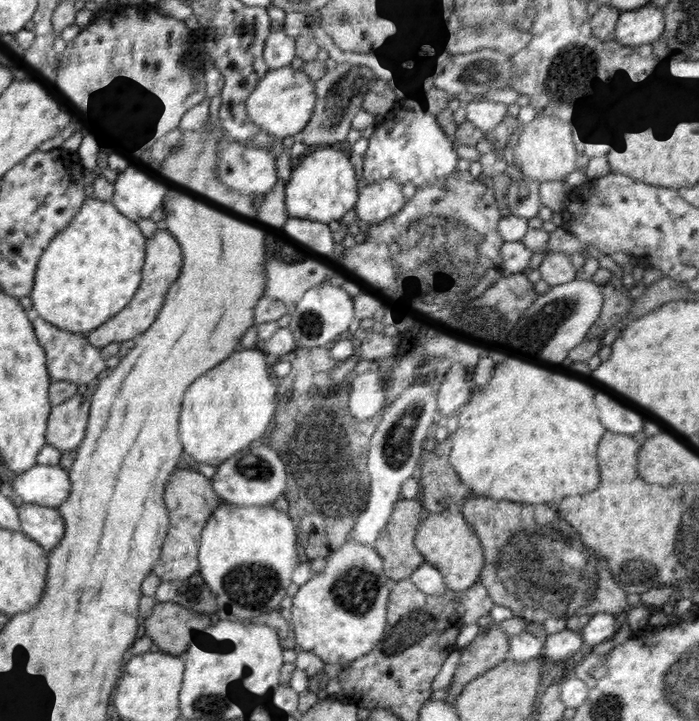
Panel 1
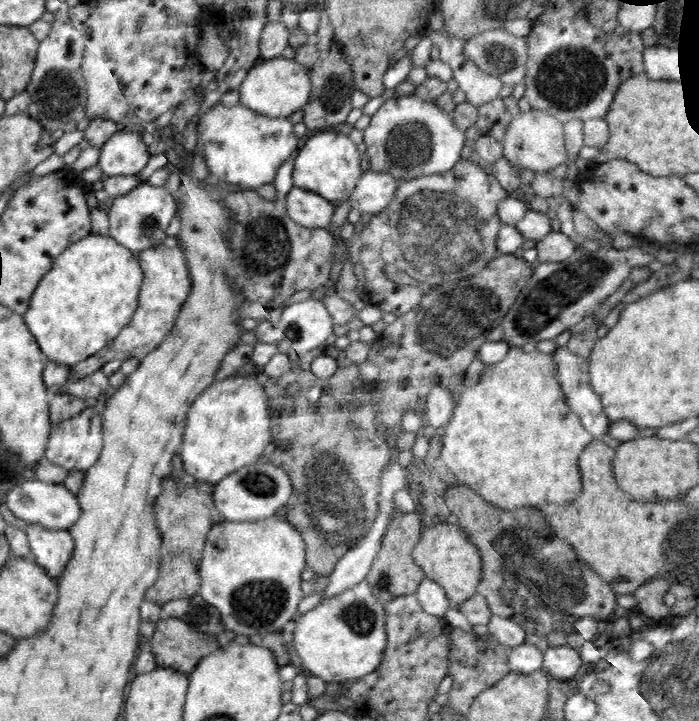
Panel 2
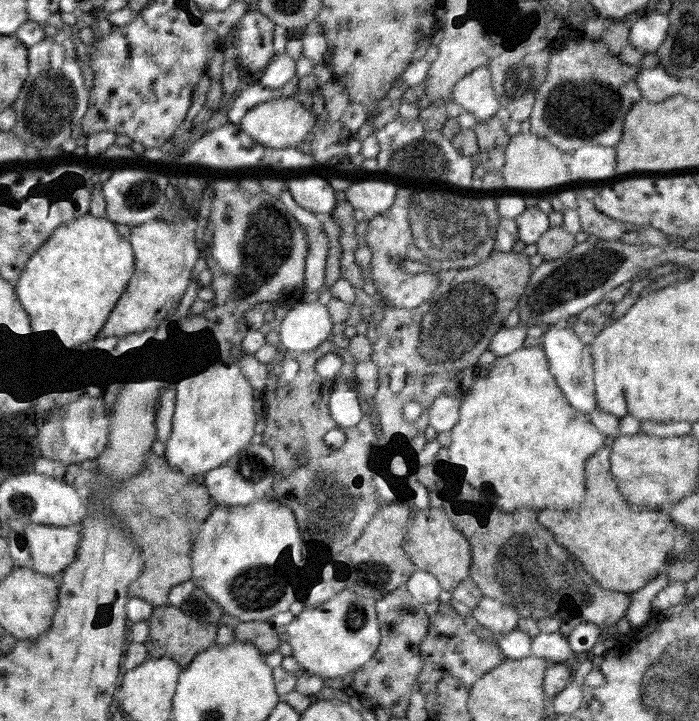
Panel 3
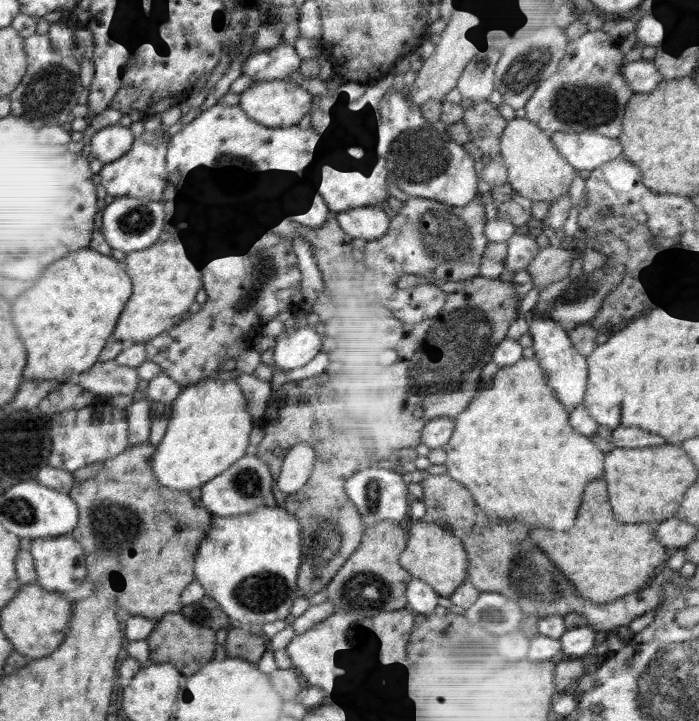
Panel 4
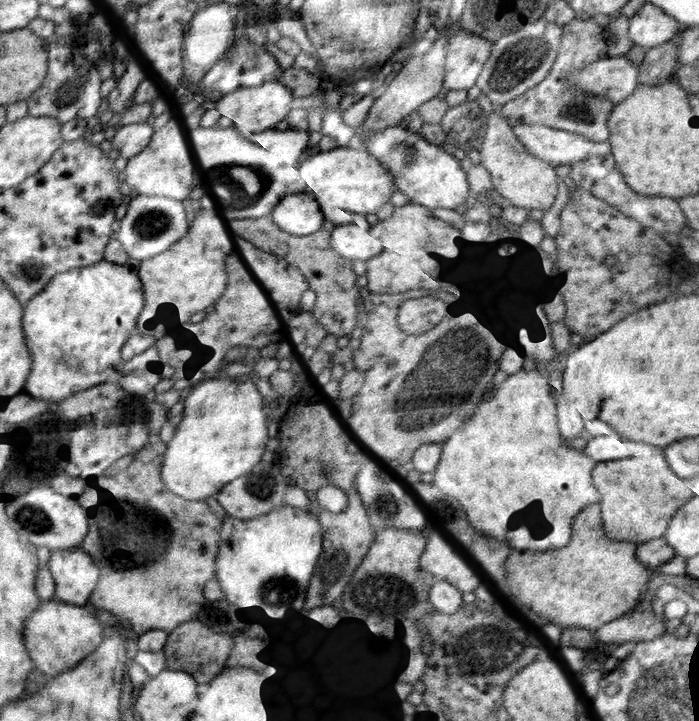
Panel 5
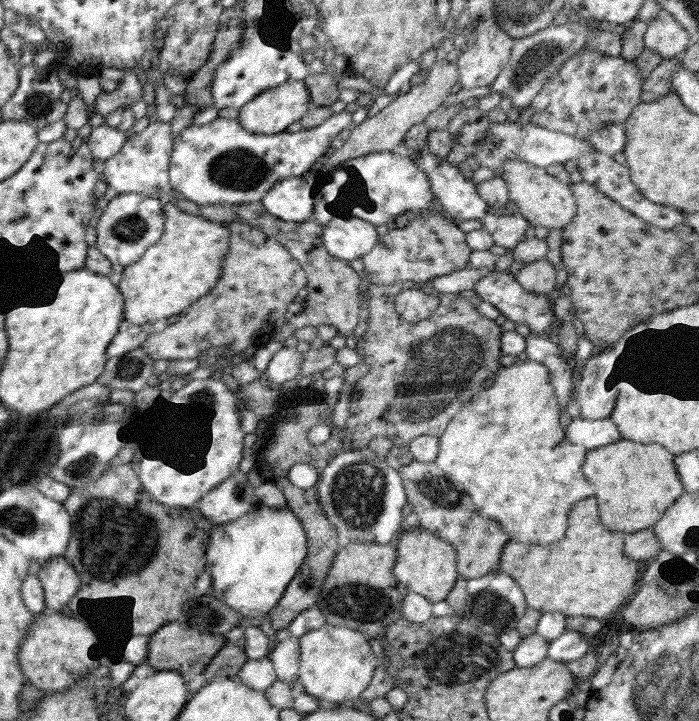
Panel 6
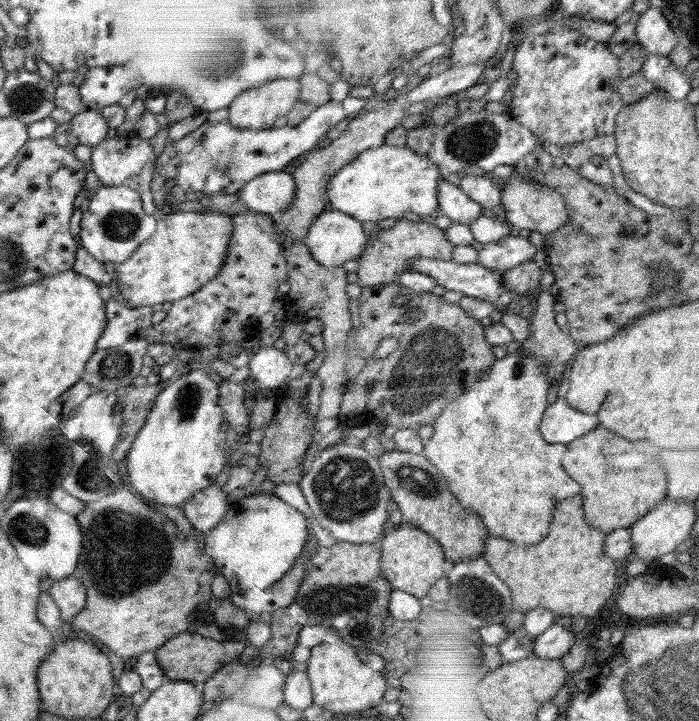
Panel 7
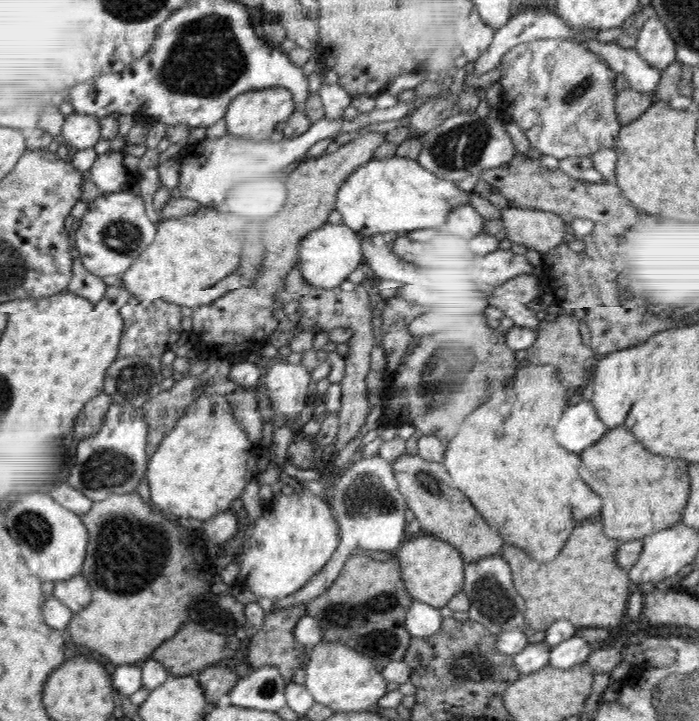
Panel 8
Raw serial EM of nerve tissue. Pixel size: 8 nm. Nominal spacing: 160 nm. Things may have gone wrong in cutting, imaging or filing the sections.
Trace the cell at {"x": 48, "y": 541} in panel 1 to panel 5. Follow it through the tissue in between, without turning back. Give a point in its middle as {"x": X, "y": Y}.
{"x": 76, "y": 575}

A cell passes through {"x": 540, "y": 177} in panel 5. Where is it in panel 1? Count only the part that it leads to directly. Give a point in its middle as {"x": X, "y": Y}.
{"x": 546, "y": 152}

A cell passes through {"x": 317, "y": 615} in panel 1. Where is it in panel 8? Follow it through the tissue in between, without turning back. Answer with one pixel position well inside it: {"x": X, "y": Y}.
{"x": 346, "y": 682}

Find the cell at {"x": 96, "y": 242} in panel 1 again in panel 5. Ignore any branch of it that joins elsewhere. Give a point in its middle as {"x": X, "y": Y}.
{"x": 76, "y": 330}

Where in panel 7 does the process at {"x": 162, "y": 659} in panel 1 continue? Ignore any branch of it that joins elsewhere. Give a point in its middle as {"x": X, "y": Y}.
{"x": 168, "y": 716}

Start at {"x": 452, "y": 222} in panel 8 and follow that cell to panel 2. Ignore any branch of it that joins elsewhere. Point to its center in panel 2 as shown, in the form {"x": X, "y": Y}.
{"x": 408, "y": 138}

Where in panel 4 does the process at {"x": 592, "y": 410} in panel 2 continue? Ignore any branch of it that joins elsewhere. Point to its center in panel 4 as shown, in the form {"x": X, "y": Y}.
{"x": 566, "y": 370}

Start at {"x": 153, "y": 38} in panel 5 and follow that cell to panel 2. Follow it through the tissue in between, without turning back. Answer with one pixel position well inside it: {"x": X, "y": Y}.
{"x": 136, "y": 51}

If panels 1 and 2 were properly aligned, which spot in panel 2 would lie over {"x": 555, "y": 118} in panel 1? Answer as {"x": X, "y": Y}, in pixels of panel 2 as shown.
{"x": 553, "y": 102}

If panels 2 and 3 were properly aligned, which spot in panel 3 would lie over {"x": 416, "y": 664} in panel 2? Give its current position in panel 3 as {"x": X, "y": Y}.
{"x": 409, "y": 652}

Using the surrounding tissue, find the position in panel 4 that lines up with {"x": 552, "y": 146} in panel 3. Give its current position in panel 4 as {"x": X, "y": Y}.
{"x": 552, "y": 131}

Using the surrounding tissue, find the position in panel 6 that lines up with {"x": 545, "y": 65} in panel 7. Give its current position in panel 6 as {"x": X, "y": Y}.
{"x": 556, "y": 72}

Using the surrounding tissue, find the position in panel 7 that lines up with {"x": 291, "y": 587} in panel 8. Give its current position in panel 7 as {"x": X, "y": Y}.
{"x": 267, "y": 580}

